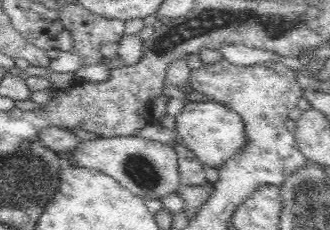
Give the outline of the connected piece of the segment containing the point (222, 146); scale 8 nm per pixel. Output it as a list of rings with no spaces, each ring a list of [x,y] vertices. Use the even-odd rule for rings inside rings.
[[[187,101],[184,110],[175,116],[175,129],[181,140],[202,162],[210,168],[220,169],[236,152],[248,142],[244,121],[238,113],[216,101]]]

